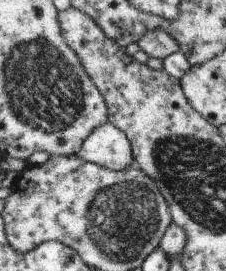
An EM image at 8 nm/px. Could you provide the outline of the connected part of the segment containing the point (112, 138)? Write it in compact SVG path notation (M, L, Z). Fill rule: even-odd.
M108 121L98 124L88 134L75 155L83 161L97 164L114 172L124 170L134 162L128 139Z

